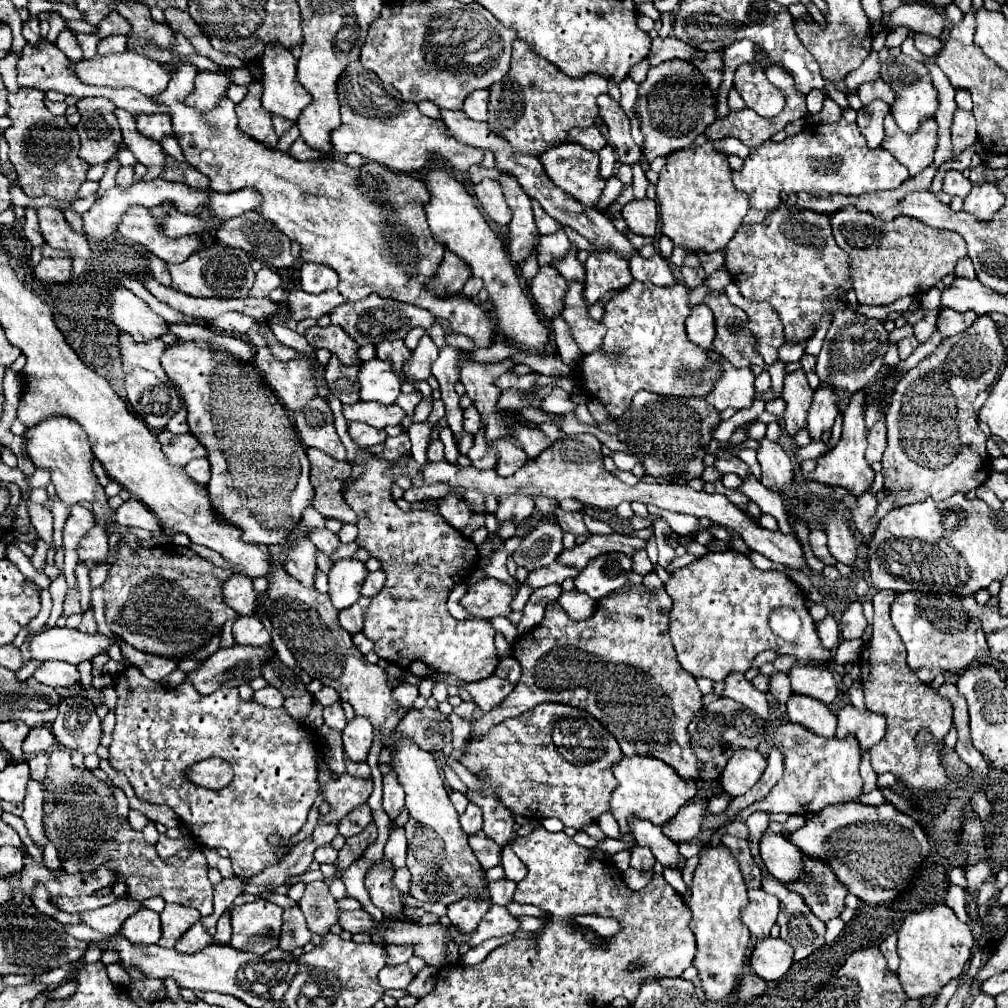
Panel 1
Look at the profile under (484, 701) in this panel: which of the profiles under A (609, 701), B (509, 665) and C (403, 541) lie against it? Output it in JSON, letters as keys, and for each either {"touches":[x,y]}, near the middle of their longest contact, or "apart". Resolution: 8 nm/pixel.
{"A":{"touches":[501,701]},"B":{"touches":[504,679]},"C":{"touches":[478,680]}}

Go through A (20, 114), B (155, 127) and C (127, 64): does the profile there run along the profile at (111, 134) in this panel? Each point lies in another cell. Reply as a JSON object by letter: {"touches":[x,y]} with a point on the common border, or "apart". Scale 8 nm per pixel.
{"A":{"touches":[79,148]},"B":"apart","C":"apart"}

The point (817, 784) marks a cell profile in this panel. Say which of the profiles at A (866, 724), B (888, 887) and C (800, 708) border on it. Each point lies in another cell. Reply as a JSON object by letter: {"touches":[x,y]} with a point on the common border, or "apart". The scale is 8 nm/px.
{"A":{"touches":[853,738]},"B":{"touches":[836,804]},"C":{"touches":[810,730]}}

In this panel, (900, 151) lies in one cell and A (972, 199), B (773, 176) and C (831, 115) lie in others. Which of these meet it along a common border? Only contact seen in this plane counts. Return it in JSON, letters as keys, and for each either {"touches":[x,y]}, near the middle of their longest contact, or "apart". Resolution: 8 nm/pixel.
{"A":"apart","B":{"touches":[896,159]},"C":"apart"}

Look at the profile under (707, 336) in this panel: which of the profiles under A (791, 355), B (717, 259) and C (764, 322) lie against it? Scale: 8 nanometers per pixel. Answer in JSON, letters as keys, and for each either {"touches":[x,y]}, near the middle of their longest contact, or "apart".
{"A":"apart","B":"apart","C":"apart"}

